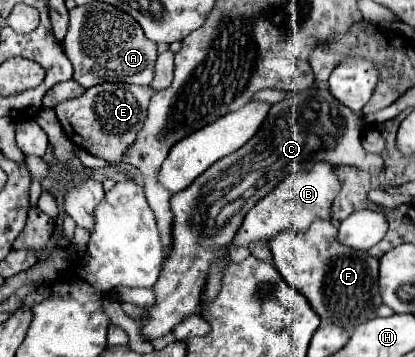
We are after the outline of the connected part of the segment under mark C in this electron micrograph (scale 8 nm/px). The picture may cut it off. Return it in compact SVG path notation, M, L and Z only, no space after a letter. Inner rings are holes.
M314 85L302 93L288 93L288 97L284 101L272 105L270 117L266 117L266 121L262 123L262 127L254 135L254 139L250 139L244 147L240 147L240 151L230 153L228 157L216 161L190 187L172 195L170 205L172 205L172 213L174 213L174 227L172 227L174 243L172 243L170 255L166 257L166 261L162 265L160 279L154 285L156 303L150 309L146 309L150 319L142 321L142 333L146 339L156 339L160 335L166 335L182 321L182 317L186 317L198 309L200 299L202 299L202 291L204 291L204 283L206 283L206 275L208 275L208 267L222 253L222 249L230 243L230 239L234 239L246 213L262 197L266 197L274 189L274 185L278 185L282 179L286 179L286 175L290 175L292 171L294 173L296 171L310 171L310 167L314 167L314 163L318 163L322 159L336 163L336 165L354 165L354 167L364 169L368 173L384 171L384 159L376 153L364 151L364 147L360 143L360 117L354 115L342 103L338 103L330 95L326 85Z

